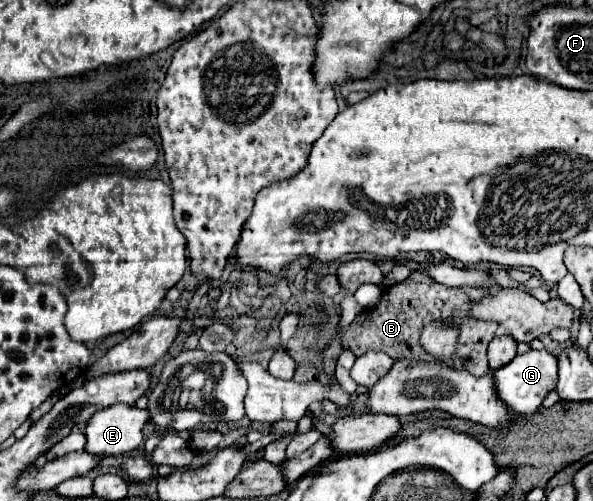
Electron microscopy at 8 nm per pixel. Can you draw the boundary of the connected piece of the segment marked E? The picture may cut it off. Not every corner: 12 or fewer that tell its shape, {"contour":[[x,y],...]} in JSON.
{"contour":[[128,404],[96,412],[86,452],[130,454],[144,442],[146,410]]}

